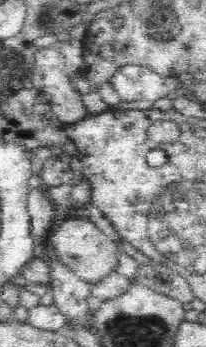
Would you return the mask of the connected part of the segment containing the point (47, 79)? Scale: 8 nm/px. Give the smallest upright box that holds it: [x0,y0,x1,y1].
[33,38,88,124]

